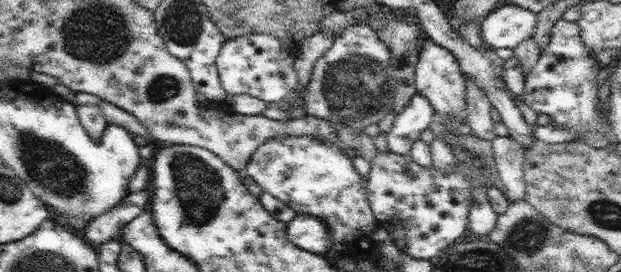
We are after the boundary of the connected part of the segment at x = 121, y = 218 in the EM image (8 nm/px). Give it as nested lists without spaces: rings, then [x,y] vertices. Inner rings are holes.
[[[146,189],[128,193],[120,204],[90,221],[81,235],[96,247],[118,240],[120,229],[150,205],[149,199]]]

